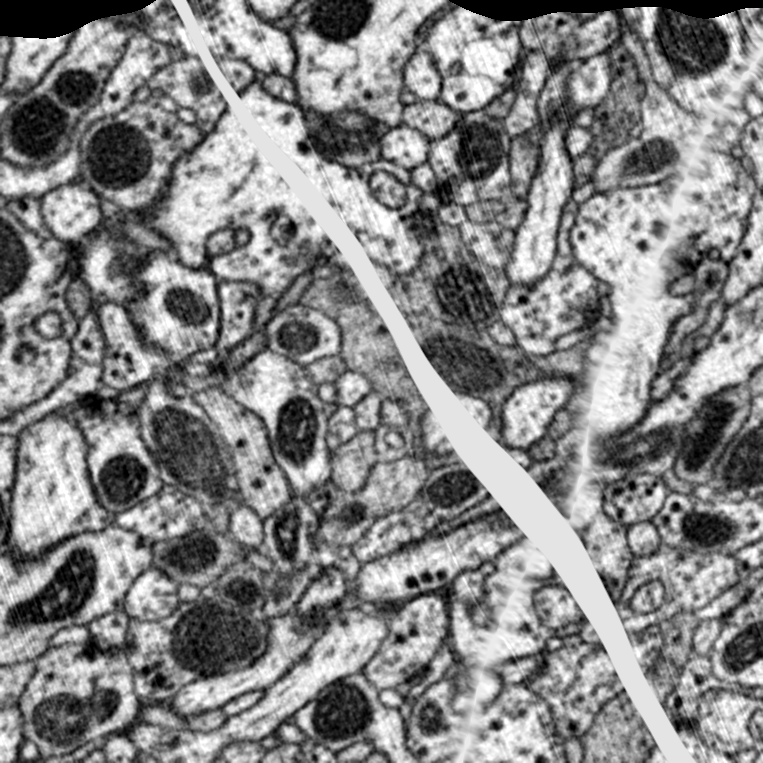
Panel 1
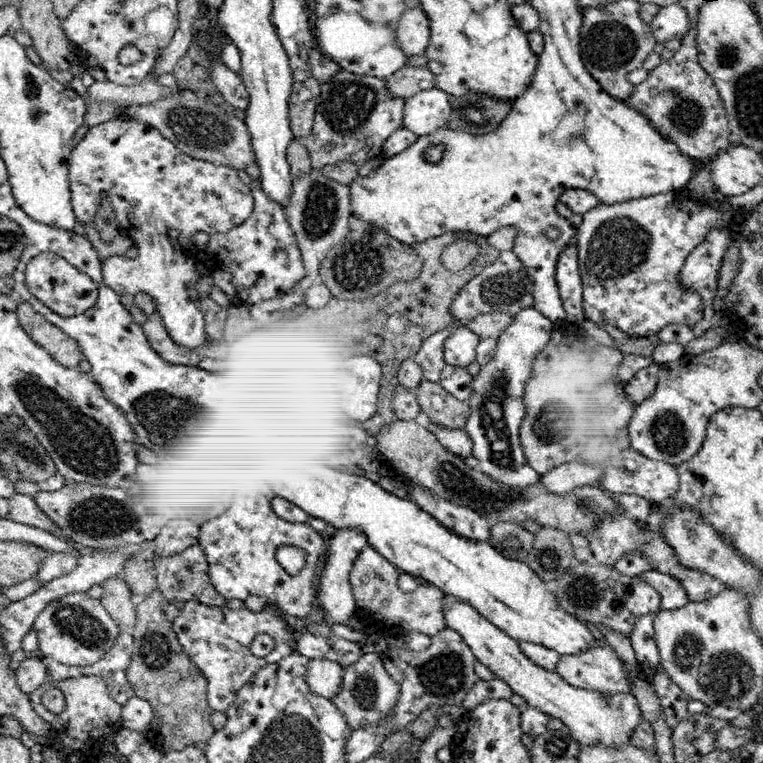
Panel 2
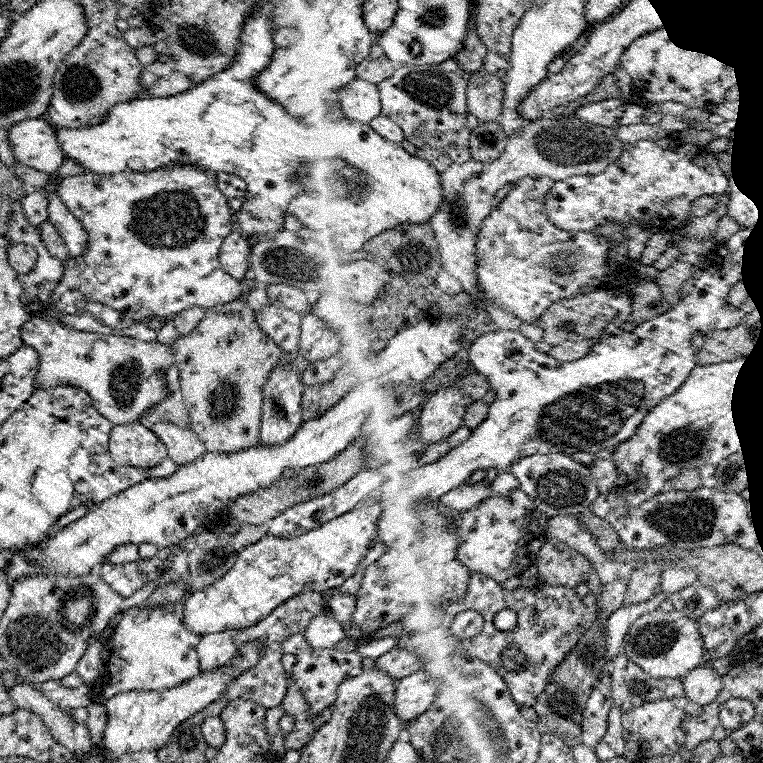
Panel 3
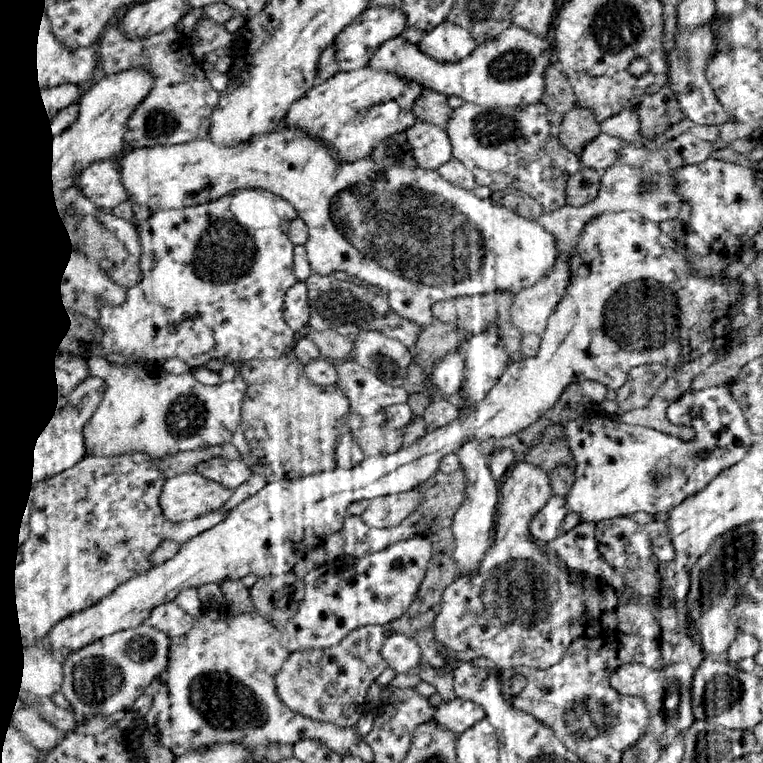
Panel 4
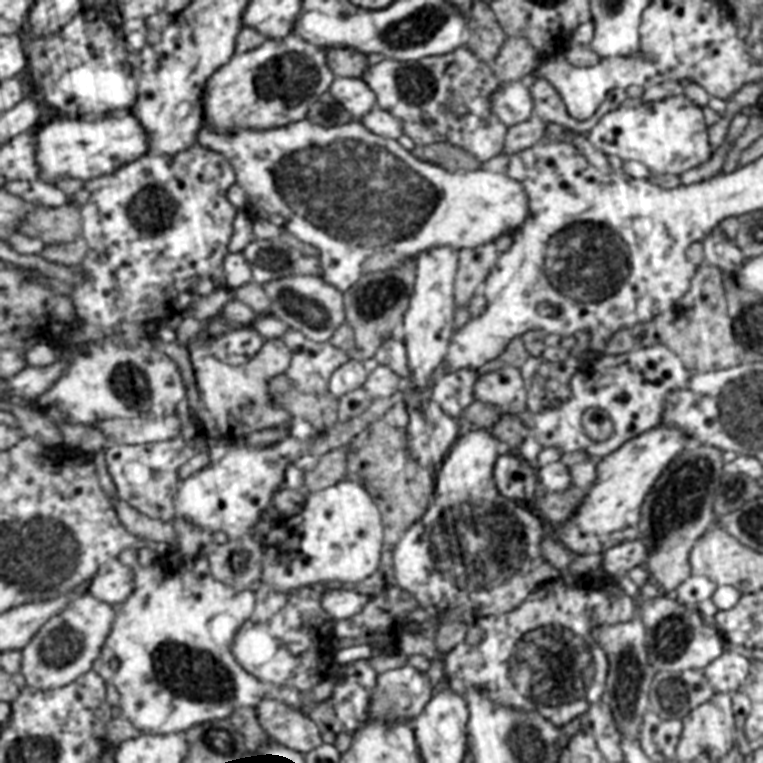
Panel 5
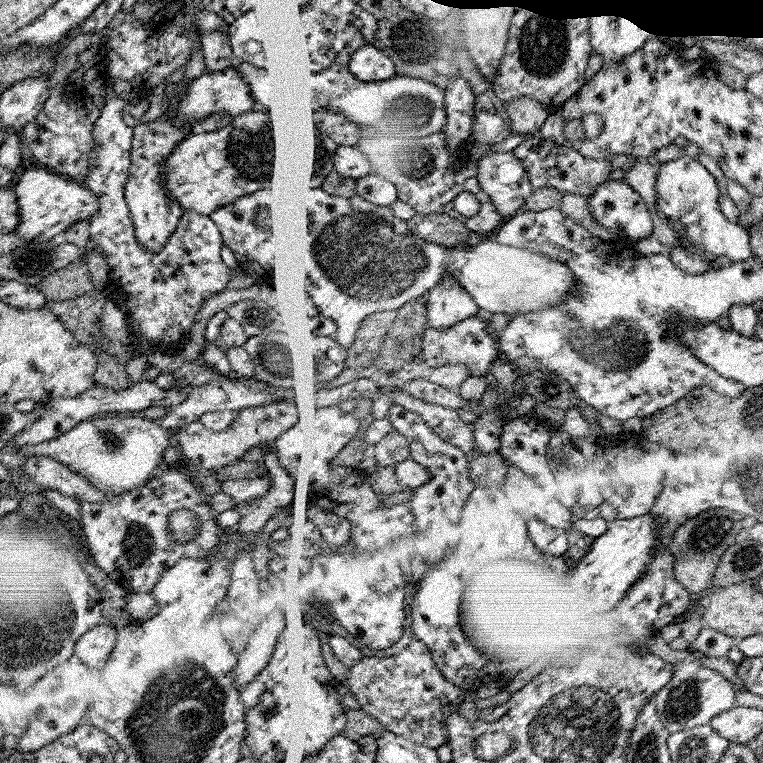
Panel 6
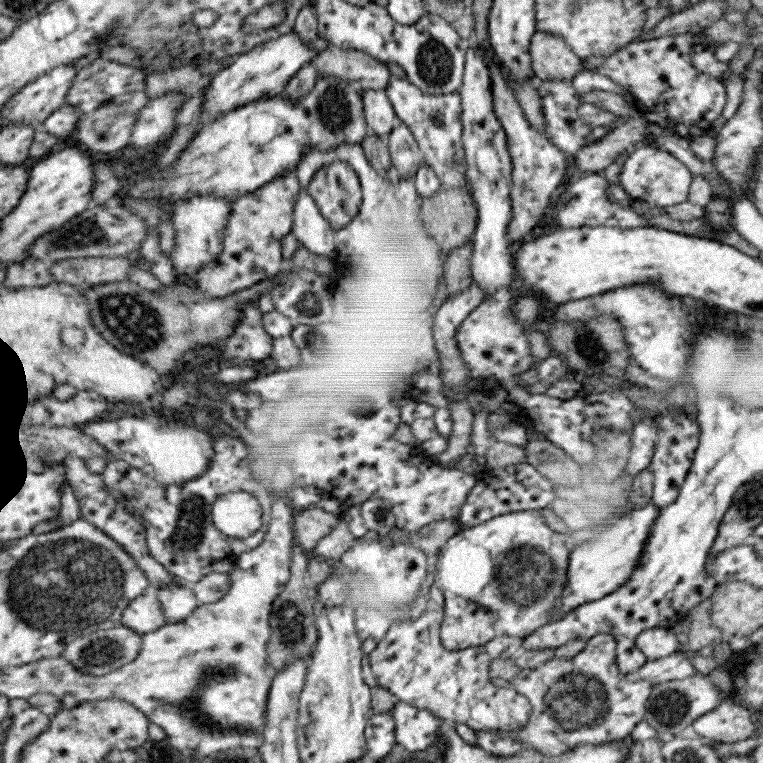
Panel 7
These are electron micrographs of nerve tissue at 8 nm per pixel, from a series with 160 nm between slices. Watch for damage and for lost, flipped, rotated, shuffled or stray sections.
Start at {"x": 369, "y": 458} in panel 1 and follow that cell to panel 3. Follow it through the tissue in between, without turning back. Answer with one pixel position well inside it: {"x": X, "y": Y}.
{"x": 314, "y": 402}

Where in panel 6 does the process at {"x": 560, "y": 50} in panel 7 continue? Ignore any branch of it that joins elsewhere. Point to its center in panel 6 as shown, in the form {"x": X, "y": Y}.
{"x": 528, "y": 116}

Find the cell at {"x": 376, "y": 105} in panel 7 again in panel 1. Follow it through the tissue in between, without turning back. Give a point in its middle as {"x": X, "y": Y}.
{"x": 403, "y": 145}

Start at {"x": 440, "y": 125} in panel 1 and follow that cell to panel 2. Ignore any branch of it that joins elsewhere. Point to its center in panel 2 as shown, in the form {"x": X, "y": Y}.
{"x": 407, "y": 80}

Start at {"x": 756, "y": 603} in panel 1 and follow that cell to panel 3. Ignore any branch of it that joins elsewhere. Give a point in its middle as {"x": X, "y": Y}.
{"x": 667, "y": 646}

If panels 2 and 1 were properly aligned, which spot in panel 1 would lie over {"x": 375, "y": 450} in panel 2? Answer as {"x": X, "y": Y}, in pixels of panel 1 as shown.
{"x": 416, "y": 499}

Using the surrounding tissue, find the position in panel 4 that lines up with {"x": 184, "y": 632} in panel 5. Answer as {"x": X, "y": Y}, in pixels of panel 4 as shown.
{"x": 222, "y": 667}

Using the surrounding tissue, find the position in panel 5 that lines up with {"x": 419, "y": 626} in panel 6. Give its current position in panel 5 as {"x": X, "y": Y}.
{"x": 395, "y": 563}

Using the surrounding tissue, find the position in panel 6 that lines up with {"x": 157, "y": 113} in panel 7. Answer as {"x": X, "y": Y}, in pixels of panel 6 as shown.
{"x": 102, "y": 153}

